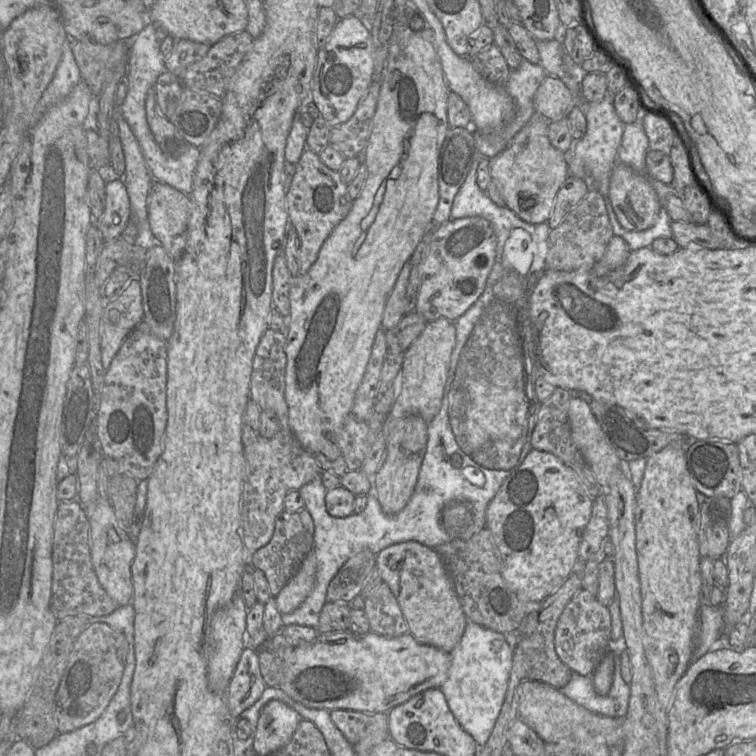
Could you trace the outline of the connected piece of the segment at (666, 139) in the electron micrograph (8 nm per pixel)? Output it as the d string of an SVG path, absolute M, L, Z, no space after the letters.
M648 111L645 112L642 125L648 137L649 149L669 155L674 140L673 125L669 117L659 112Z

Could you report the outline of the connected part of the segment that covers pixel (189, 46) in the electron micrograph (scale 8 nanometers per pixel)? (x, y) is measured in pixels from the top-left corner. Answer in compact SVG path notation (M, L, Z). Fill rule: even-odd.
M174 38L170 54L165 58L166 70L179 78L190 65L203 59L212 45Z

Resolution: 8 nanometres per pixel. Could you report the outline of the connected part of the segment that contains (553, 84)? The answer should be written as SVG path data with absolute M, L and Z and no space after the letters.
M547 75L535 93L535 111L554 122L567 116L573 106L573 94L563 81L556 76Z

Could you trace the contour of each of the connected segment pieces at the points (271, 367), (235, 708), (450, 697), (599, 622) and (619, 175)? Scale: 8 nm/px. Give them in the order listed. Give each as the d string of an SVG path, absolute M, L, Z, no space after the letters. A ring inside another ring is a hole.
M267 328L256 348L250 380L250 399L261 410L272 410L278 418L287 418L285 401L286 337Z
M247 644L227 687L230 717L238 717L245 709L252 706L261 697L265 688L256 649Z
M468 621L461 640L450 652L448 676L439 688L455 719L480 746L487 742L502 708L513 654L514 647L507 642L503 633L471 621Z
M581 589L566 605L555 629L555 651L572 672L592 675L608 650L612 649L611 615L595 596Z
M618 162L611 173L608 197L618 222L629 231L643 231L657 221L661 202L647 175L640 175L630 166Z

